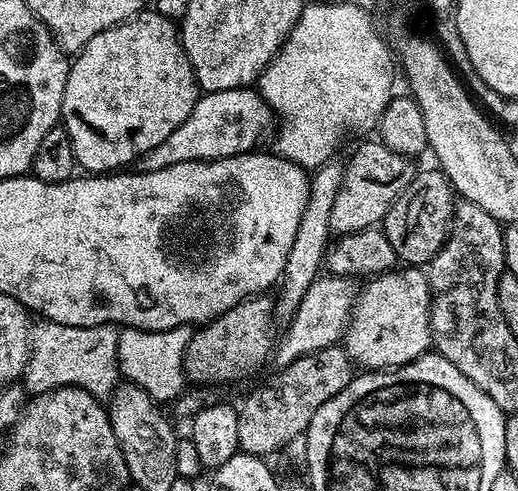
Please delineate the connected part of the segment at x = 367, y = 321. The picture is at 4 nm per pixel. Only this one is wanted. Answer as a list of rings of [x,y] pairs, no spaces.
[[[407,265],[402,269],[392,269],[383,272],[381,275],[368,278],[367,283],[362,284],[361,290],[358,292],[355,307],[351,310],[351,321],[347,324],[347,334],[345,336],[345,350],[347,356],[352,361],[352,364],[358,365],[363,369],[394,369],[396,367],[403,367],[406,363],[411,363],[413,360],[418,359],[421,355],[428,354],[429,348],[432,346],[431,341],[431,286],[427,284],[426,274],[418,266]]]

